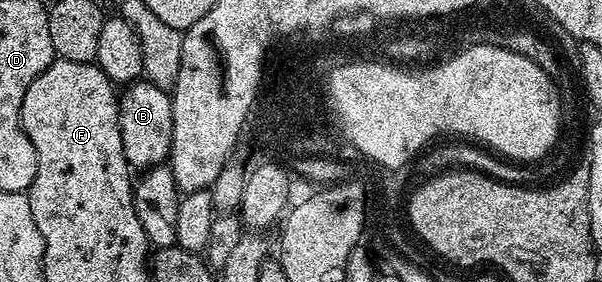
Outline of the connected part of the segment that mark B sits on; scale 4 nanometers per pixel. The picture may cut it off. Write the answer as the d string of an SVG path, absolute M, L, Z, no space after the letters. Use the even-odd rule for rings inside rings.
M145 78L126 85L119 96L119 125L125 158L132 169L146 170L164 163L173 142L173 106L168 89L153 86Z

